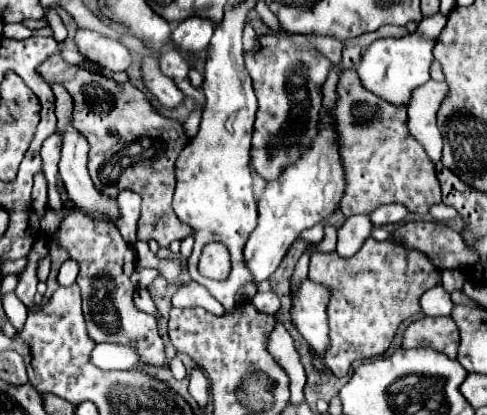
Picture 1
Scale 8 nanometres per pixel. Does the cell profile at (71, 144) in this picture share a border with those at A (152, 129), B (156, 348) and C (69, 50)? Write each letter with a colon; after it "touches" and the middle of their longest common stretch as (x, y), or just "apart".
A: touches (86, 163)
B: touches (90, 215)
C: apart

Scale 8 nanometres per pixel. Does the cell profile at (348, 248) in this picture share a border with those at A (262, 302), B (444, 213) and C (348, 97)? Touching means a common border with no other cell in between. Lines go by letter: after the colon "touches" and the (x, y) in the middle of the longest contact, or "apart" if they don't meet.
A: apart
B: apart
C: touches (356, 214)

